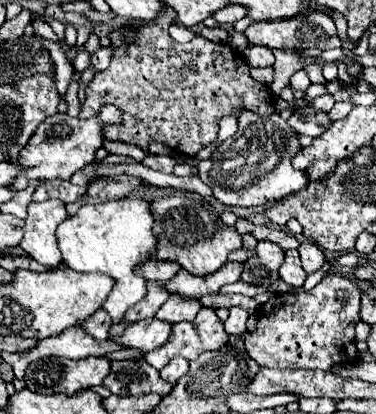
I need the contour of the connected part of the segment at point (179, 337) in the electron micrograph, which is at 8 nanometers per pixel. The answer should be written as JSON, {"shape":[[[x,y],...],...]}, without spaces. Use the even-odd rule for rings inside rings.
{"shape":[[[200,308],[194,320],[178,322],[172,326],[172,336],[168,342],[152,352],[146,352],[146,362],[154,368],[162,368],[170,358],[184,356],[188,360],[196,360],[206,350],[218,350],[226,344],[228,334],[210,308]]]}

